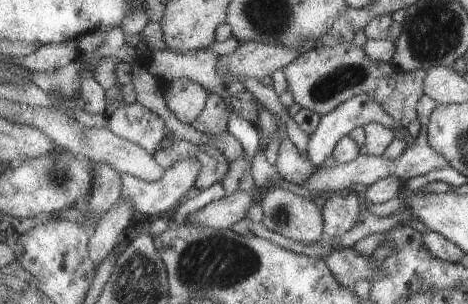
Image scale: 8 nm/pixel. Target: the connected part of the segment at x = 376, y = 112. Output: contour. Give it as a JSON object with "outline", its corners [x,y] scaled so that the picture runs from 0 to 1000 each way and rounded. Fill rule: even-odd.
{"outline":[[[767,309],[761,322],[739,332],[735,342],[729,342],[720,359],[714,359],[709,368],[688,382],[688,401],[682,414],[682,431],[667,444],[660,464],[658,507],[660,523],[679,549],[690,543],[707,510],[712,513],[724,467],[739,447],[759,431],[763,418],[774,414],[780,421],[784,408],[793,401],[810,401],[823,408],[835,424],[857,431],[865,447],[878,457],[878,438],[874,424],[863,414],[855,398],[844,391],[844,382],[838,382],[833,372],[823,365],[823,355],[814,352],[812,339],[806,329],[799,329],[799,319],[793,319],[788,309]]]}

